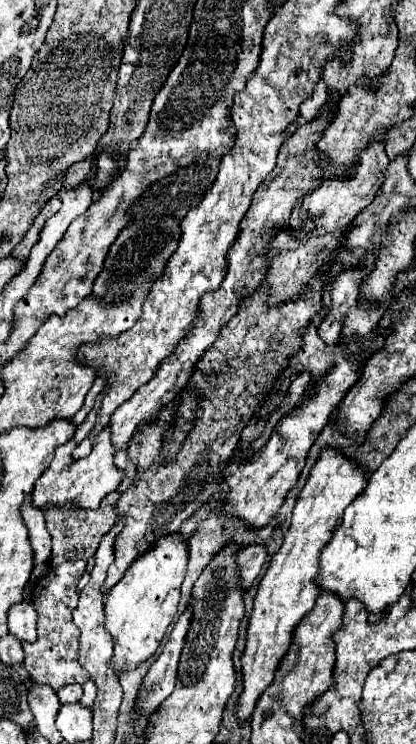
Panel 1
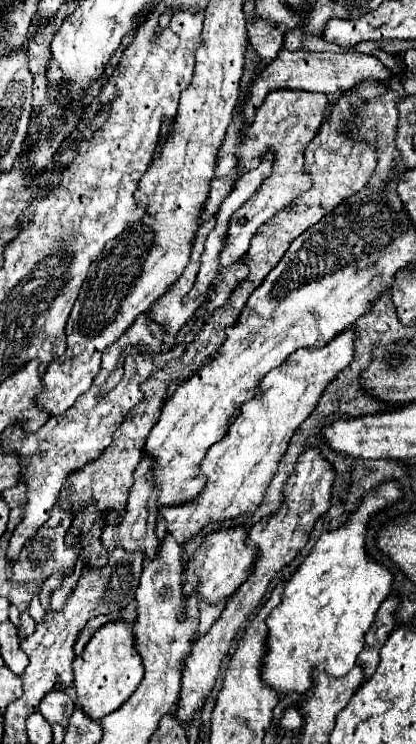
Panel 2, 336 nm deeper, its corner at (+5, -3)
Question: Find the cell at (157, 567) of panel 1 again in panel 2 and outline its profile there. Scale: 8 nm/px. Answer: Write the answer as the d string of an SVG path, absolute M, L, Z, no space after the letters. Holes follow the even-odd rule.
M115 621L101 627L93 639L87 643L85 651L73 661L73 687L77 691L77 705L85 711L87 717L99 719L117 711L131 695L133 689L141 683L143 665L141 657L133 645L135 637L131 627L125 621Z

